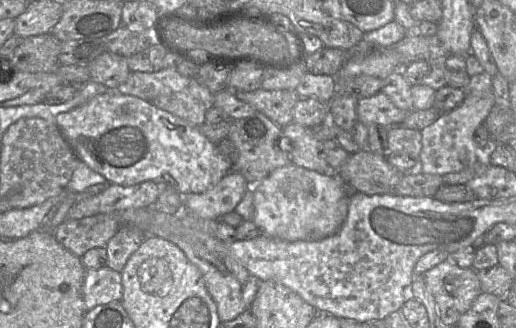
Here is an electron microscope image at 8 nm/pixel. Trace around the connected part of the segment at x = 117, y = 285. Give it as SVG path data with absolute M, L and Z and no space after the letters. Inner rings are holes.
M108 266L100 269L86 269L82 294L86 310L98 305L120 301L122 298L121 273Z

